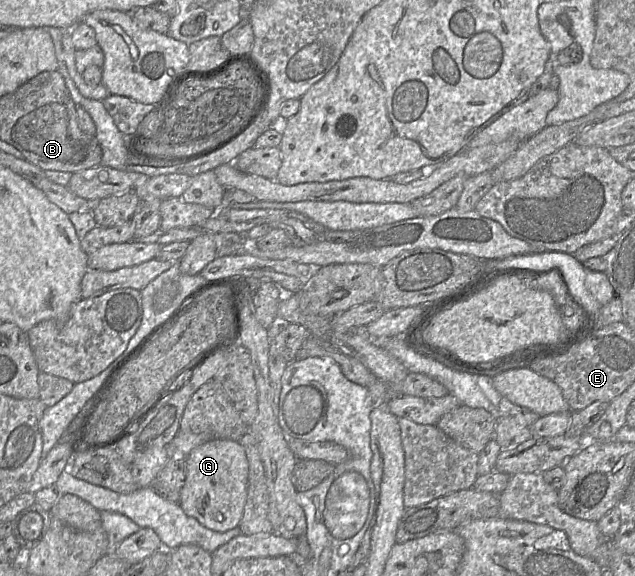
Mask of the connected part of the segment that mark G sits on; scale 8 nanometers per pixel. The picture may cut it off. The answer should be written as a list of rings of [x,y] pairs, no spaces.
[[[213,439],[195,447],[185,458],[186,477],[178,504],[204,527],[225,532],[239,526],[247,499],[248,460],[238,441]]]

